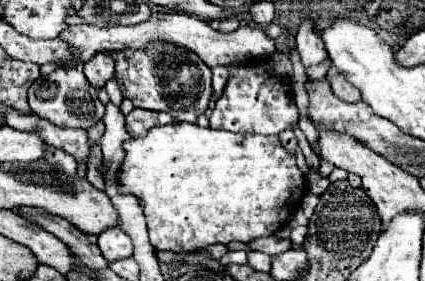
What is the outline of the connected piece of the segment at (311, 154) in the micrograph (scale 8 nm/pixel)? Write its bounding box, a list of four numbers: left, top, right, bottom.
[292,125,320,170]

